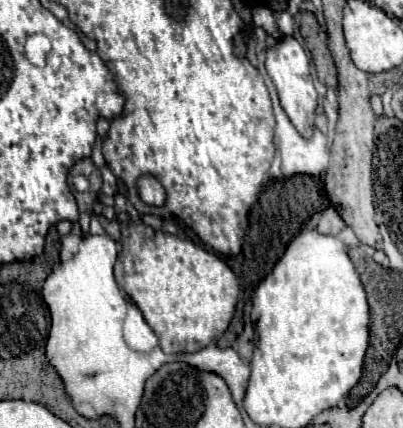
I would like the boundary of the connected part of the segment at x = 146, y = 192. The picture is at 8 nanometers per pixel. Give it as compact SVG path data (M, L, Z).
M145 175L145 177L139 179L137 185L139 185L139 195L141 195L141 199L143 199L145 203L157 205L157 207L165 203L165 191L161 189L161 185L159 185L157 179Z

